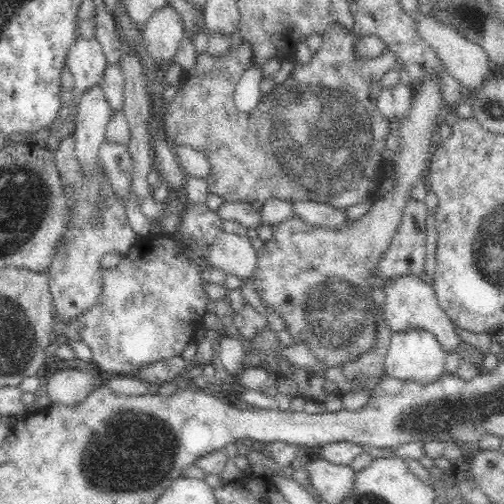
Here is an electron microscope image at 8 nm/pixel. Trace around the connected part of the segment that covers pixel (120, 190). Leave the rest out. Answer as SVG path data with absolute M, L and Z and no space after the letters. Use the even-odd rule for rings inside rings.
M104 141L99 148L99 160L116 197L126 204L131 188L133 162L128 144Z

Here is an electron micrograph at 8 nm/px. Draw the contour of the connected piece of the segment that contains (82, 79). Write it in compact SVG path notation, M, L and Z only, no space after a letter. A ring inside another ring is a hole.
M78 34L69 46L65 64L73 76L74 88L71 92L78 99L89 88L99 84L108 63L98 40L87 39Z

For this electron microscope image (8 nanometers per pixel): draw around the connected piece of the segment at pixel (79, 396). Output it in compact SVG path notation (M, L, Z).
M85 366L60 369L48 380L46 392L51 406L76 407L84 402L98 384L95 374Z

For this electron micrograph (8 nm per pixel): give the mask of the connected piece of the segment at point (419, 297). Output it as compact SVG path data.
M417 275L392 277L386 283L382 314L386 326L393 333L404 332L413 328L428 329L438 339L446 354L451 350L455 350L459 354L461 362L469 361L477 368L478 372L482 372L484 355L478 351L478 348L474 347L472 347L473 353L467 352L468 341L463 339L461 331L453 325L448 315L438 305L434 287L426 281L422 281Z

